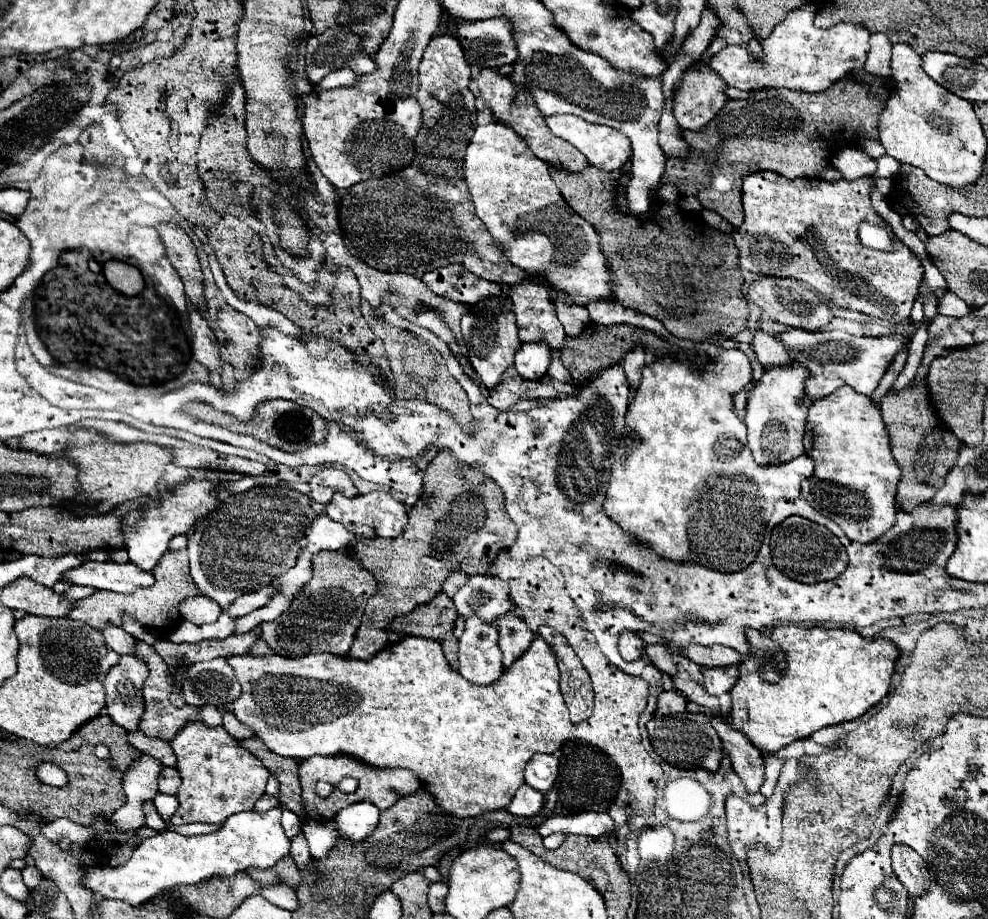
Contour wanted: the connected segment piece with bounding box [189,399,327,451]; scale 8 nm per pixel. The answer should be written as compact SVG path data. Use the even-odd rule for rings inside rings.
M273 399L273 401L261 403L251 425L239 423L231 415L225 415L221 411L215 411L213 407L207 407L203 403L191 403L189 405L189 411L193 415L197 415L201 421L217 423L217 425L229 427L231 431L241 431L241 433L257 435L261 441L271 443L273 447L279 447L283 451L299 451L299 449L305 449L305 447L309 447L313 443L323 443L325 441L325 435L327 435L327 423L319 415L315 415L315 411L311 411L307 407L301 407L297 403L291 403L291 401L283 401L283 399Z

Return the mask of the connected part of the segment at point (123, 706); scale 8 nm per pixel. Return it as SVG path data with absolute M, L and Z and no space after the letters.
M121 655L121 661L107 673L103 685L107 693L107 713L125 731L139 729L143 705L143 683L149 675L145 663L133 655Z

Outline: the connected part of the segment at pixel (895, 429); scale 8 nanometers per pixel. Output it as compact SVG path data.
M925 381L921 385L909 385L899 393L887 393L881 399L881 415L887 435L891 439L891 453L901 467L901 479L897 485L897 503L903 511L913 511L919 503L933 499L933 495L945 485L945 475L957 463L961 441L941 423L929 403L929 391Z

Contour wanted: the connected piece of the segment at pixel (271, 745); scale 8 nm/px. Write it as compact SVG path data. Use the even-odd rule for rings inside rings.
M405 637L399 643L385 647L369 661L359 661L359 659L329 655L329 653L311 653L311 655L305 655L299 659L289 659L289 657L279 657L279 655L257 657L257 655L245 653L245 655L227 657L227 663L233 667L233 673L241 685L241 695L233 701L233 713L241 723L245 723L247 727L253 729L253 733L265 743L265 747L269 751L273 751L281 757L293 757L293 759L309 759L313 755L327 757L327 755L347 753L355 759L365 761L367 765L411 769L413 773L417 773L423 787L435 795L435 801L445 811L449 811L457 817L477 817L487 811L505 809L511 803L515 791L525 783L523 771L525 771L525 765L529 763L529 759L537 753L555 753L557 749L561 749L561 745L569 739L569 733L573 729L573 723L569 721L569 711L567 711L561 691L559 691L559 667L557 667L555 655L553 655L551 647L541 637L537 637L531 643L531 647L525 651L525 655L521 655L509 669L505 669L503 677L499 677L489 687L473 685L473 683L465 681L457 671L449 671L449 663L443 655L441 643L431 641L431 639L423 639L423 637Z

